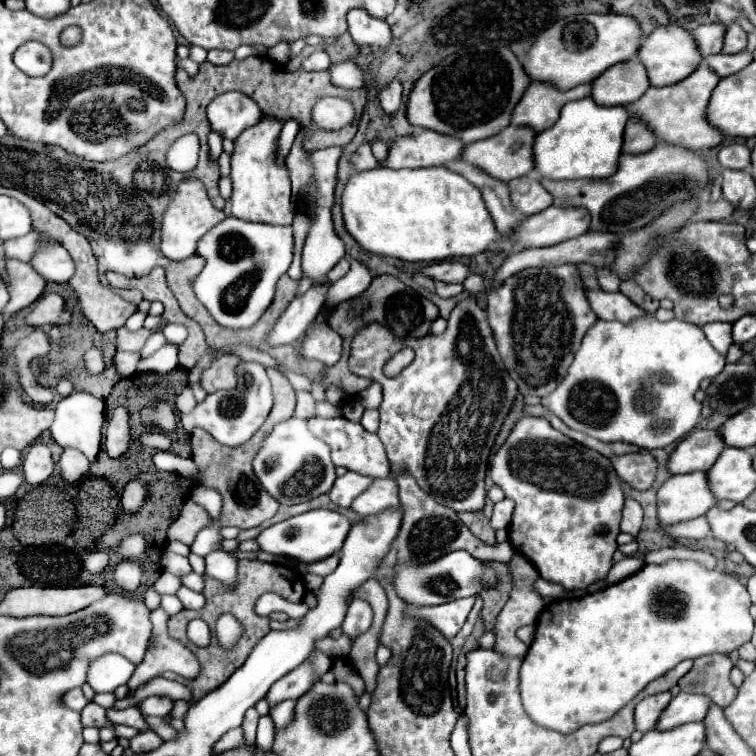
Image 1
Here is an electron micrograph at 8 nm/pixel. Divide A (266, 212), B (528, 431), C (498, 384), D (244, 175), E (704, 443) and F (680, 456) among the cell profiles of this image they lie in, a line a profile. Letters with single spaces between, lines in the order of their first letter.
A D
B
C
E F

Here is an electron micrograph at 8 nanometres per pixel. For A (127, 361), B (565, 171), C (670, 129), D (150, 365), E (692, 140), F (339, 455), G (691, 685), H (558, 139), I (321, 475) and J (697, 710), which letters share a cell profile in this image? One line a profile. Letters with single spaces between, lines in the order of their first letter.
A
B H
C E
D
F
G
I
J

